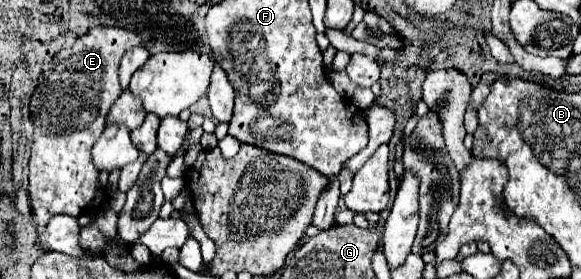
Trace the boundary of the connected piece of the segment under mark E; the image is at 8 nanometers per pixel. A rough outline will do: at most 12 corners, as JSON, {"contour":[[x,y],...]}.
{"contour":[[92,28],[30,98],[30,200],[100,210],[90,150],[140,36]]}

